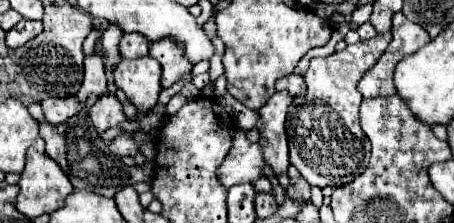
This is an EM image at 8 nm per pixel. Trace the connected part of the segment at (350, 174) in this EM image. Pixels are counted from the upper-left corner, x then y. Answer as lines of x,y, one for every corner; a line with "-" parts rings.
386,32
368,42
350,44
332,56
310,60
310,68
304,74
308,88
292,100
286,116
290,164
310,182
310,186
346,186
366,170
370,162
370,142
362,134
358,122
362,94
356,86
384,54
390,40
392,34

